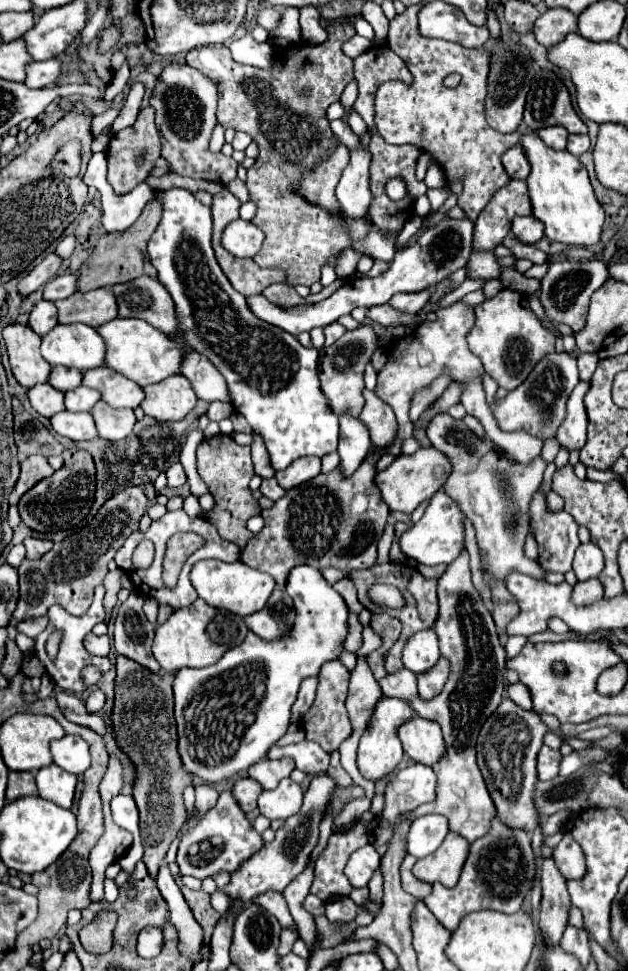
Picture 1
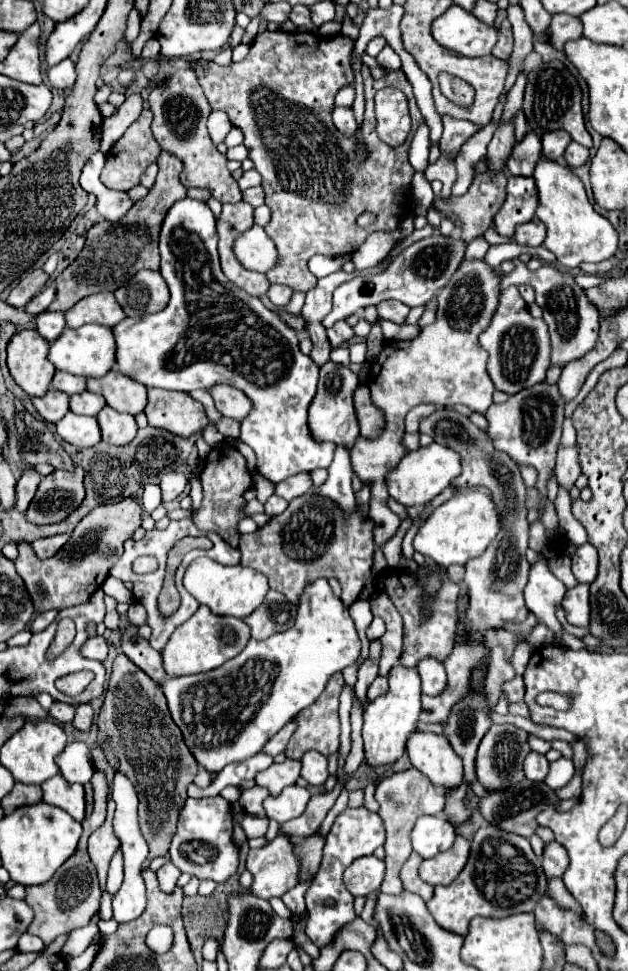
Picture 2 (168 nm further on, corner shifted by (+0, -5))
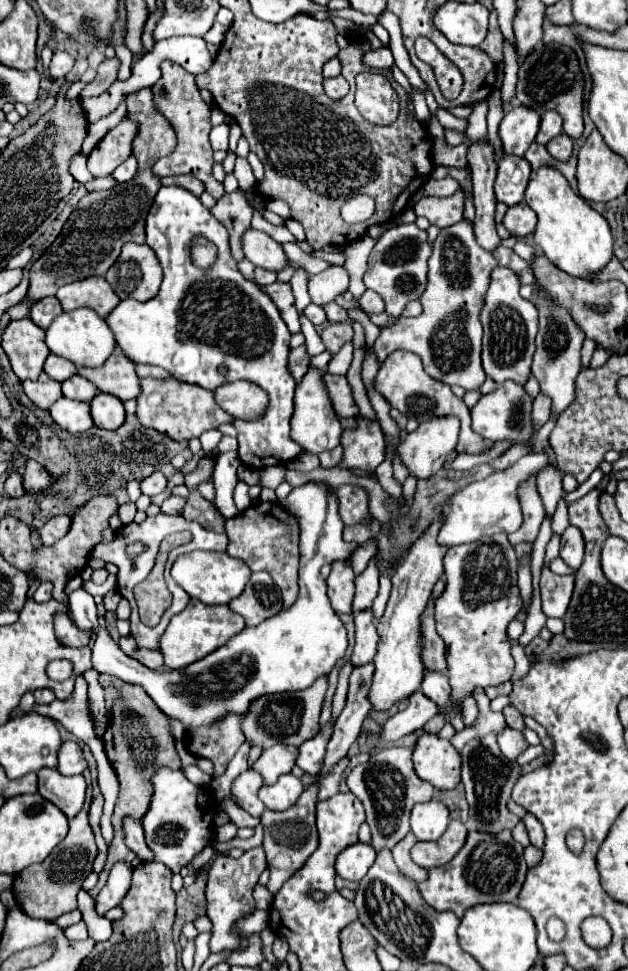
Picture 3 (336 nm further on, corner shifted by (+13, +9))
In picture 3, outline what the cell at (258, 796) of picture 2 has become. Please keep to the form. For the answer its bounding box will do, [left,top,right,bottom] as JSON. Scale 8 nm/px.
[231,769,265,817]

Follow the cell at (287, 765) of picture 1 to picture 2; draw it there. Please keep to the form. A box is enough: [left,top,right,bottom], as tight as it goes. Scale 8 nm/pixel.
[256,759,300,795]

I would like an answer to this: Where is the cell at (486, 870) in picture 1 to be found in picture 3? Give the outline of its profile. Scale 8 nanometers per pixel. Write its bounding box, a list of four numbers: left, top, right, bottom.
[419,831,525,917]

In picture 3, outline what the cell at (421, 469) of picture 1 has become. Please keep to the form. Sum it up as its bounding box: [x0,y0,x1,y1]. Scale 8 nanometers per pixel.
[399,417,457,479]

